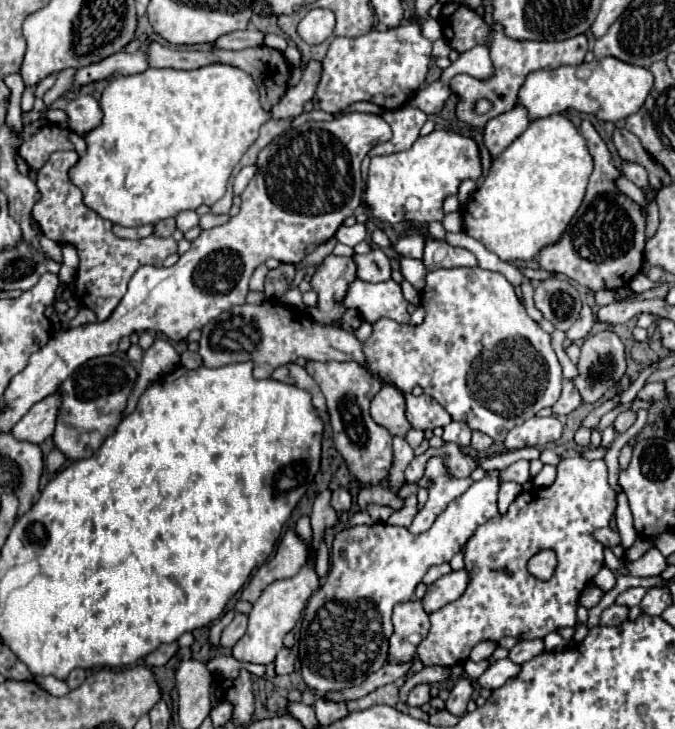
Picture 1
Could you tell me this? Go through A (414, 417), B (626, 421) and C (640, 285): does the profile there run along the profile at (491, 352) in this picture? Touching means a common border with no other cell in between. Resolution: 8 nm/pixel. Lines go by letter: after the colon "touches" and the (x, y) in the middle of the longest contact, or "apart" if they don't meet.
A: touches (440, 404)
B: apart
C: apart

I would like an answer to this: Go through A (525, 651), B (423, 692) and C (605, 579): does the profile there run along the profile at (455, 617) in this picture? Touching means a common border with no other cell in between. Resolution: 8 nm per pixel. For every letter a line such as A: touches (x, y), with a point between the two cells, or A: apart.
A: touches (532, 639)
B: apart
C: touches (596, 573)

